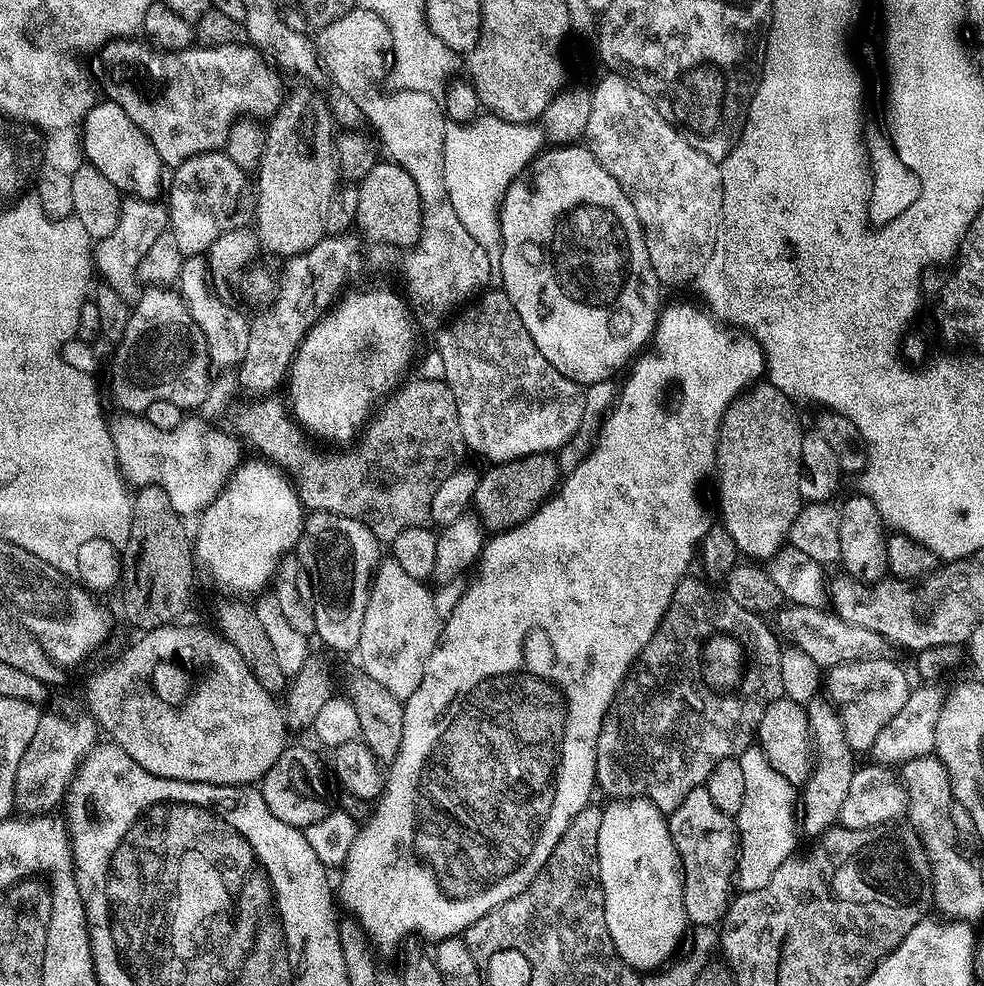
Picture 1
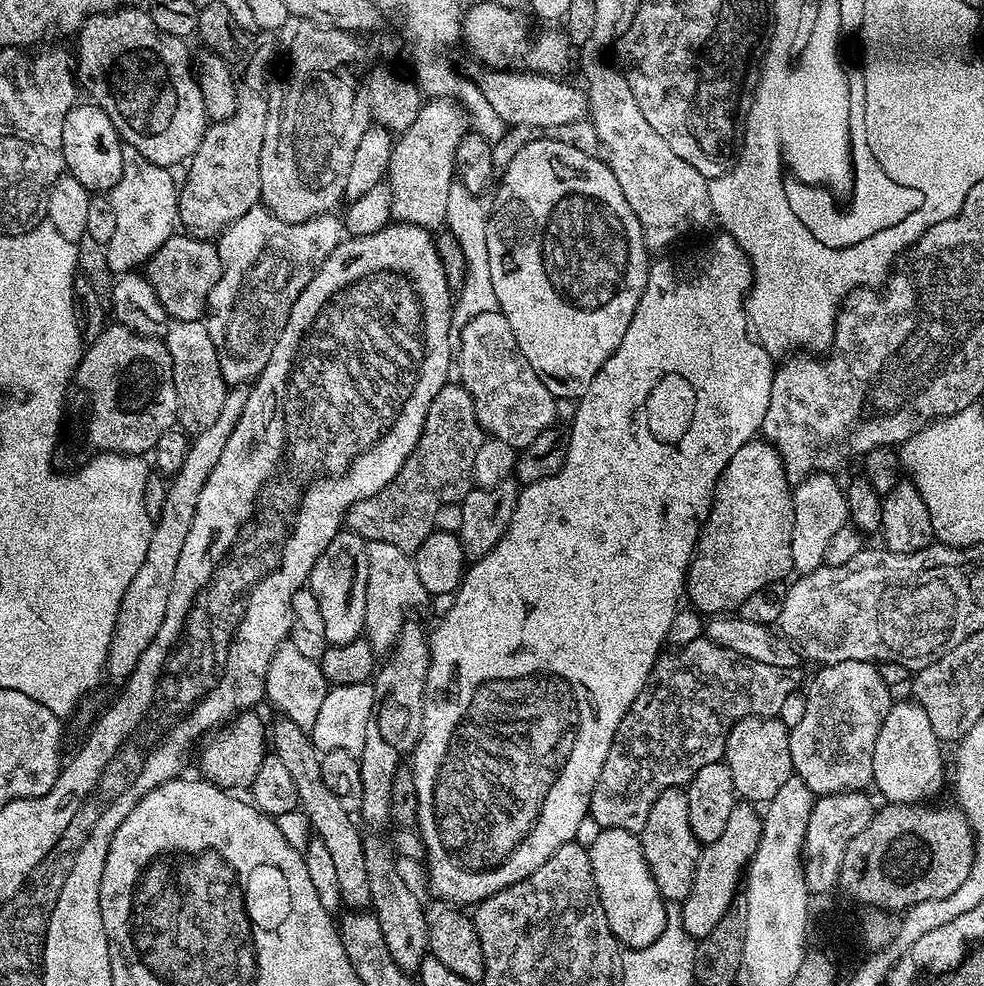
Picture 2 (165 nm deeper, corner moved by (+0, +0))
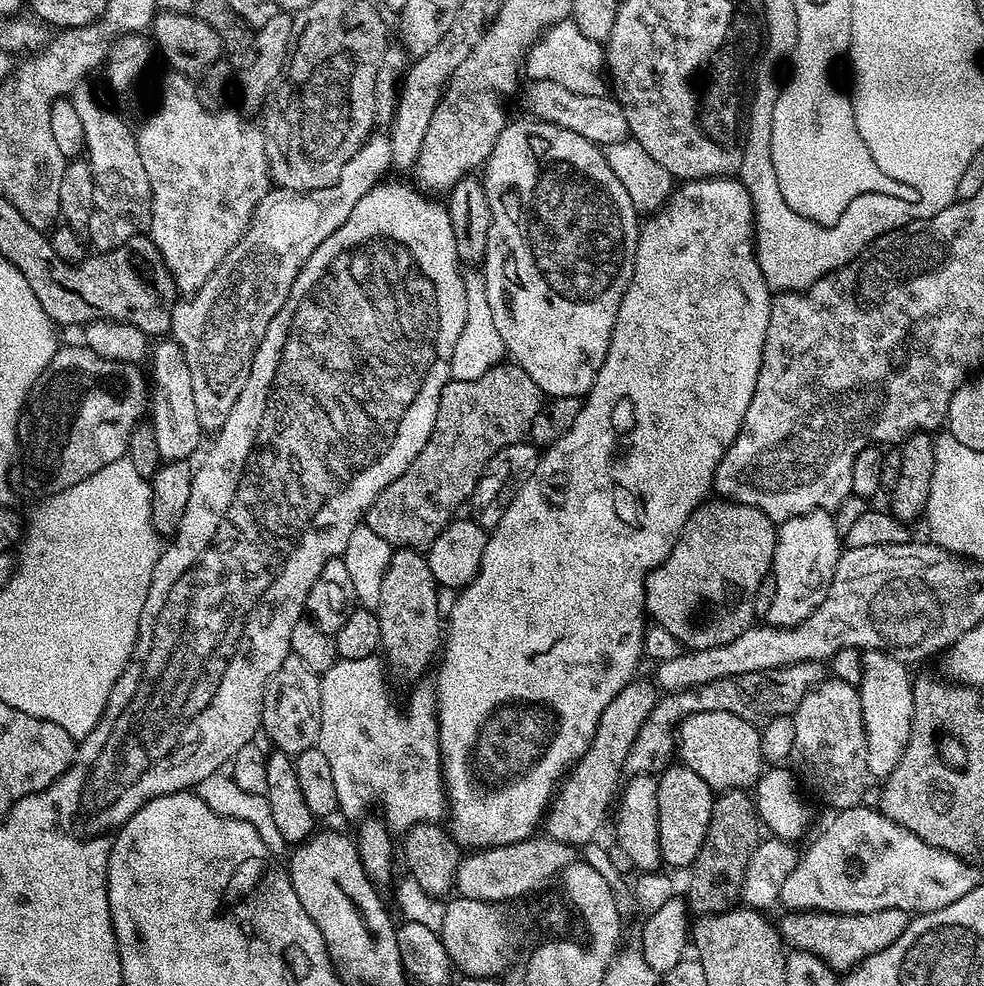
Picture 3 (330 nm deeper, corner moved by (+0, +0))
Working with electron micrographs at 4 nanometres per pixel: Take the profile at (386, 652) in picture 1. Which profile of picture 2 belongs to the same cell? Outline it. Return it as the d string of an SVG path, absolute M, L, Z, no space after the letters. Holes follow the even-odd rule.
M369 540L366 543L366 618L363 635L372 643L377 654L391 653L404 629L407 614L411 608L429 599L428 591L418 582L418 570L414 570L412 556L390 546L390 542Z

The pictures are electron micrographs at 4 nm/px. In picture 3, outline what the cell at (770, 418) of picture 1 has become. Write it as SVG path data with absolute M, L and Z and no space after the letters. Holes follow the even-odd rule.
M712 498L707 502L695 508L690 514L690 518L686 522L686 526L682 530L682 534L674 542L674 546L670 550L670 554L662 563L655 568L653 572L649 572L648 580L644 584L644 606L647 613L652 616L659 627L670 630L670 634L685 649L695 650L697 648L714 648L722 646L738 638L738 634L742 634L745 630L753 627L754 613L752 610L752 599L756 597L758 586L762 582L762 578L770 575L772 570L772 559L774 558L774 550L776 549L776 533L777 525L762 510L758 510L754 506L746 506L745 504L737 504L735 502L725 502L720 498Z

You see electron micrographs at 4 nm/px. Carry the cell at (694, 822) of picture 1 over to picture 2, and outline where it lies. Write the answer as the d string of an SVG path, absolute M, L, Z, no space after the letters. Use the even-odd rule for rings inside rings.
M668 788L654 802L646 818L642 833L644 857L652 871L652 877L665 901L681 901L692 893L692 883L696 877L696 864L700 861L702 845L690 826L688 813L688 793L678 788Z

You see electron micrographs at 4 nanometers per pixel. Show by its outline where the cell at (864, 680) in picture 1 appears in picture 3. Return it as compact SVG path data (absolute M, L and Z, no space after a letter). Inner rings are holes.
M825 678L809 689L792 716L794 722L795 771L832 810L852 808L865 798L864 787L870 783L866 766L866 726L862 718L860 690L835 678Z

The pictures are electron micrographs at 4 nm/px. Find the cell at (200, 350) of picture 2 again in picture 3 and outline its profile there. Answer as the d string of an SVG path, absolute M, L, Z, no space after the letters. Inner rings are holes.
M164 338L157 344L160 345L157 348L155 345L150 352L150 427L157 439L161 461L188 460L195 454L202 437L197 411L194 410L194 388L190 386L190 372L186 358L175 340Z

